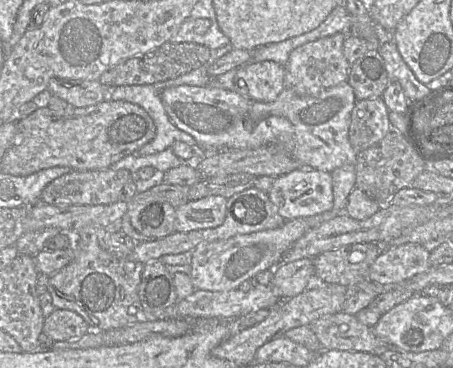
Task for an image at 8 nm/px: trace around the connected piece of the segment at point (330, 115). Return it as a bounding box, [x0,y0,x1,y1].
[161,81,357,173]

